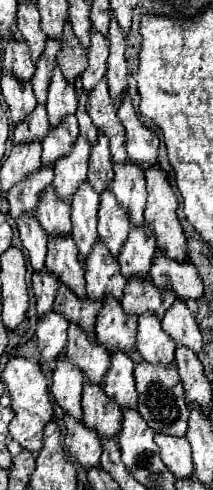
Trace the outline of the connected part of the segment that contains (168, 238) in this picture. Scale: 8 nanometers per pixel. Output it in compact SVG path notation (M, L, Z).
M152 167L146 173L148 201L146 201L146 225L156 239L156 247L164 251L170 259L184 263L188 257L188 239L180 221L176 219L178 201L168 183L166 171L162 167Z

